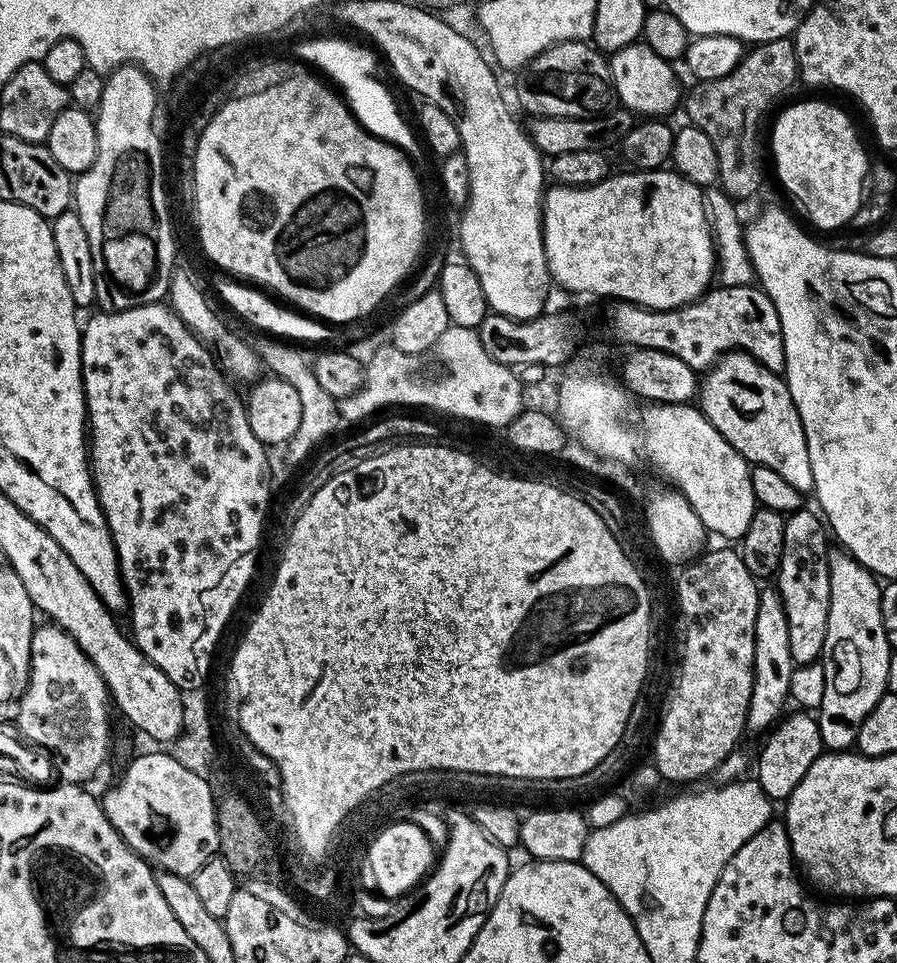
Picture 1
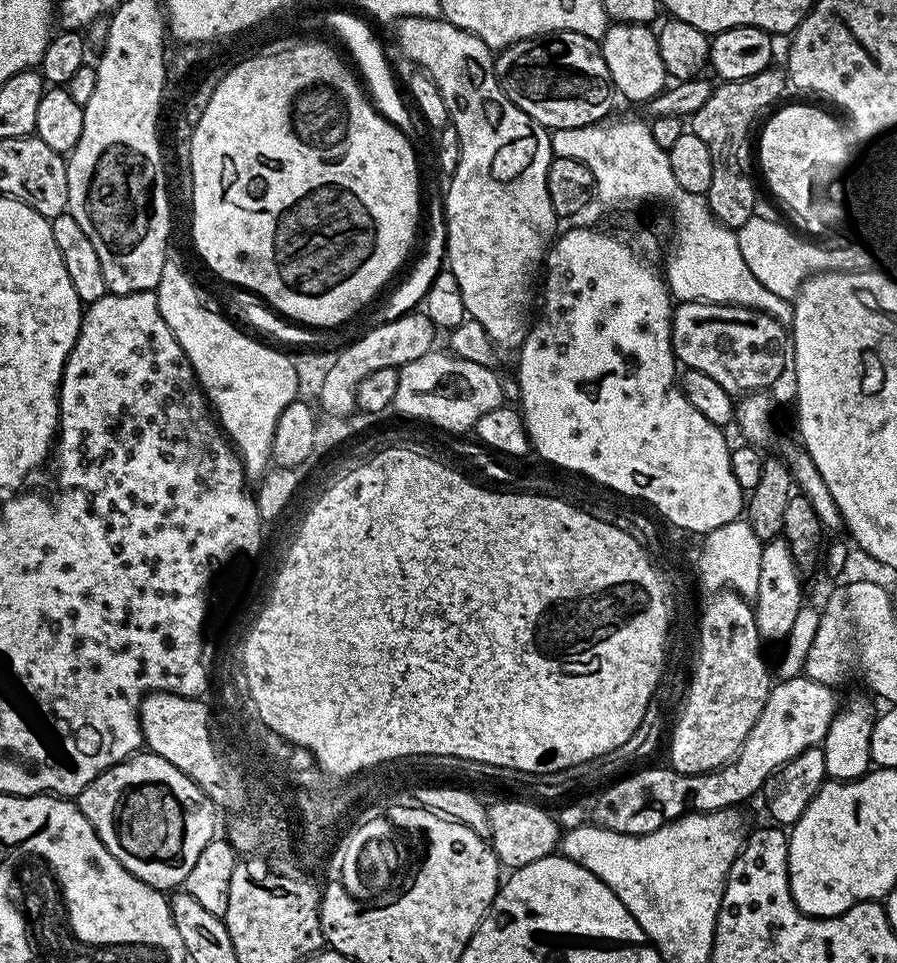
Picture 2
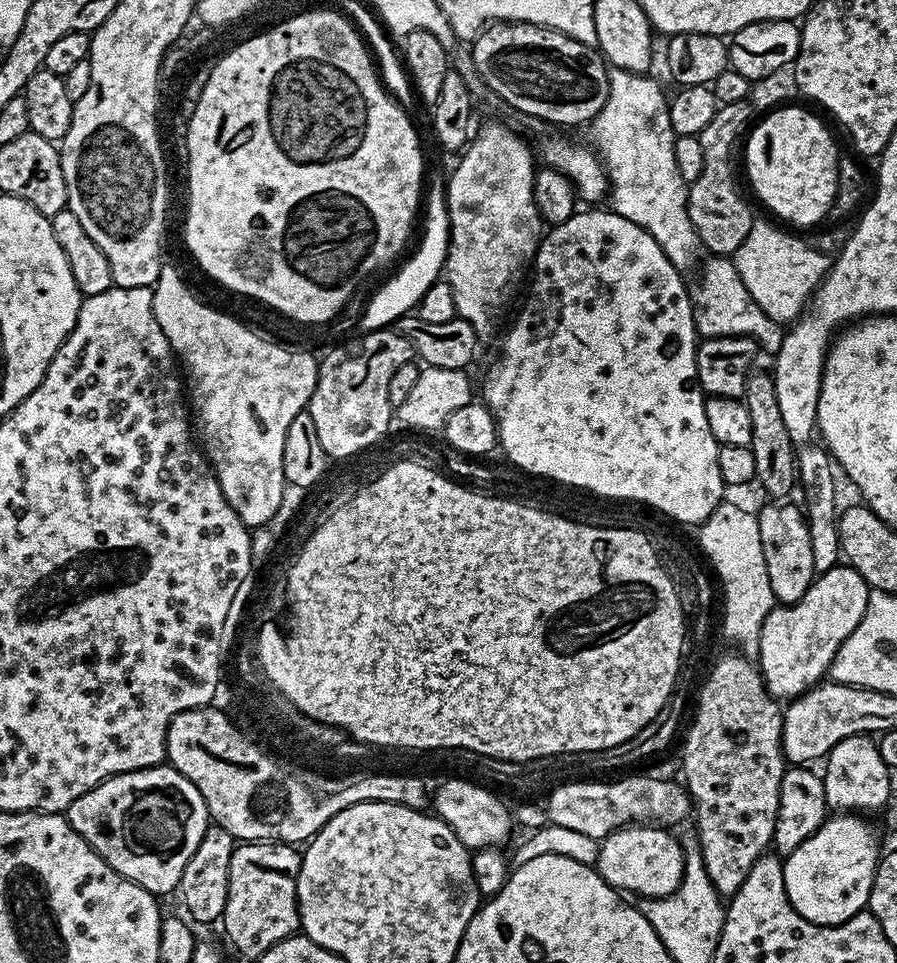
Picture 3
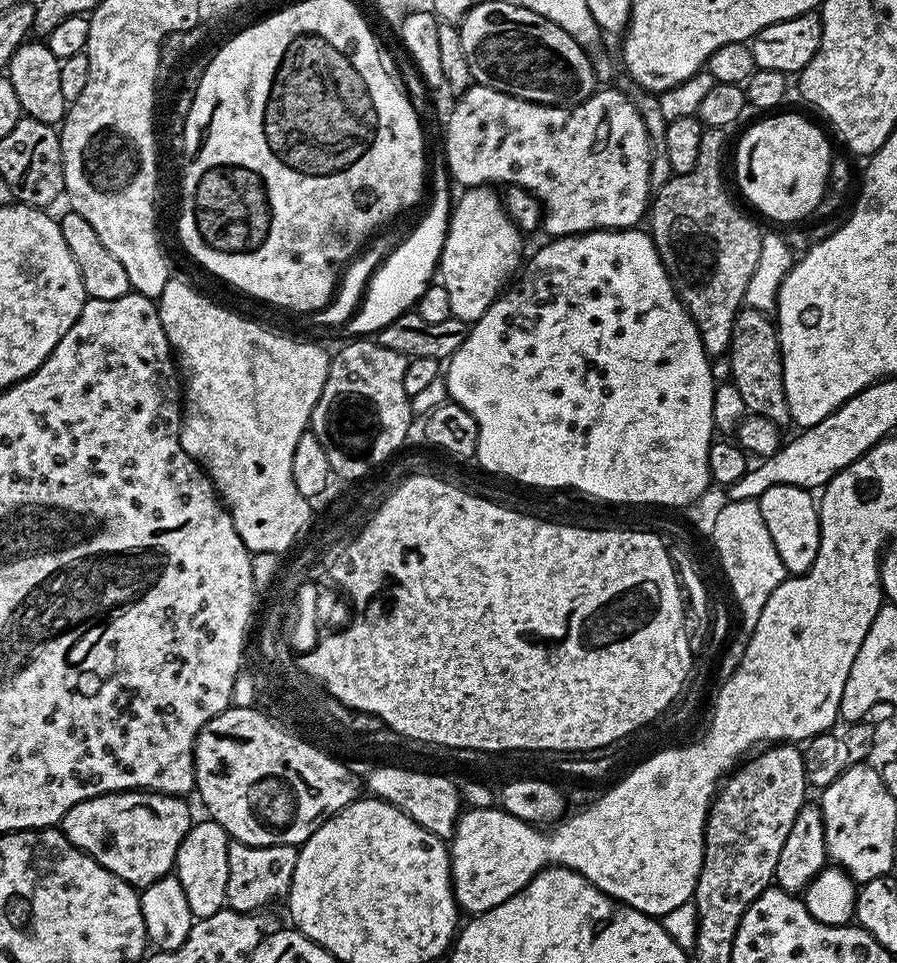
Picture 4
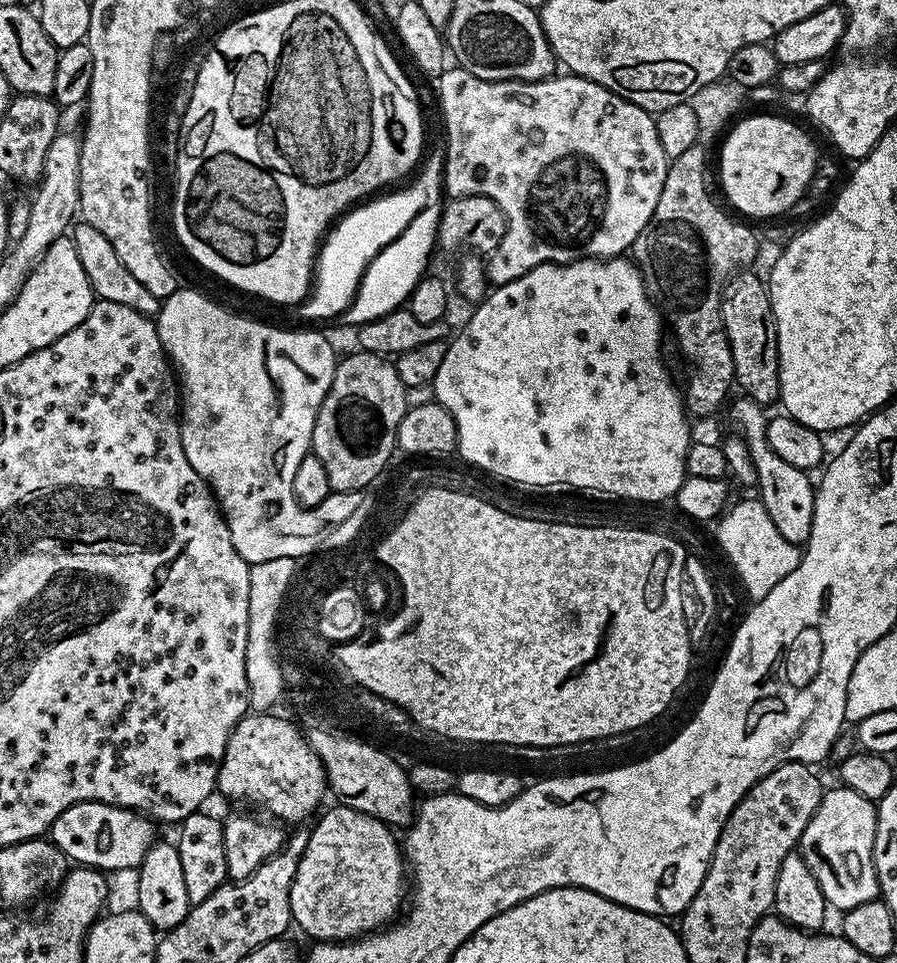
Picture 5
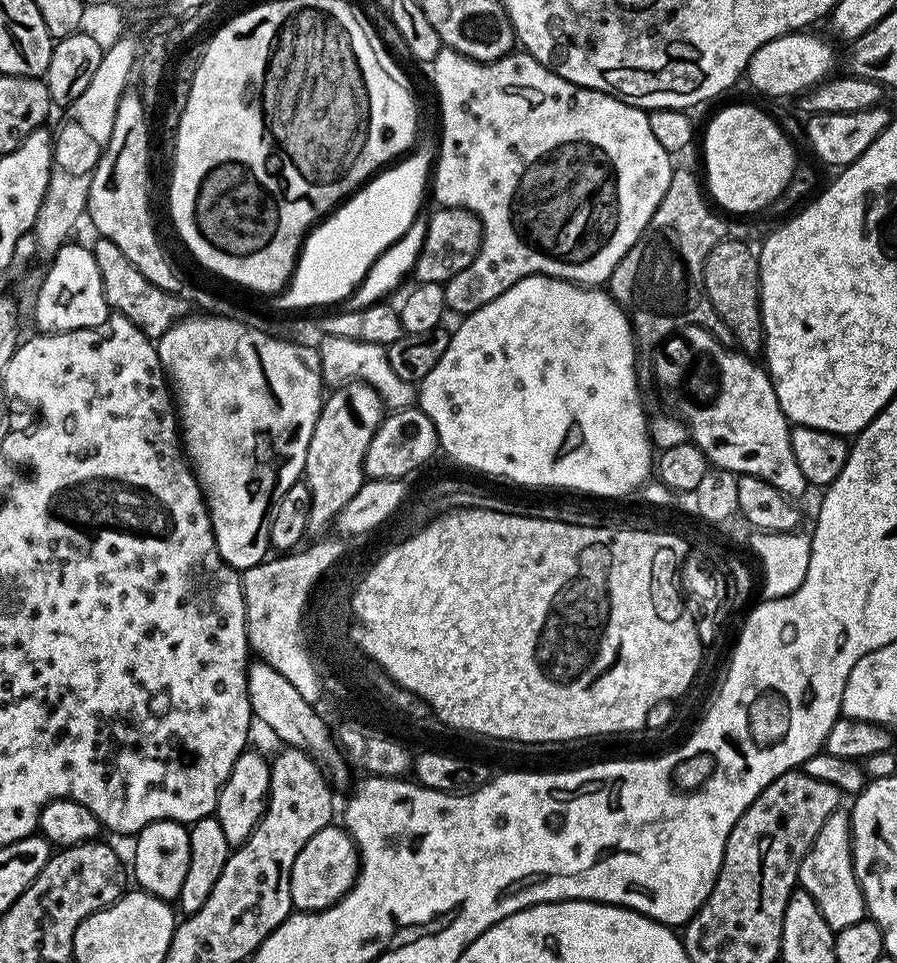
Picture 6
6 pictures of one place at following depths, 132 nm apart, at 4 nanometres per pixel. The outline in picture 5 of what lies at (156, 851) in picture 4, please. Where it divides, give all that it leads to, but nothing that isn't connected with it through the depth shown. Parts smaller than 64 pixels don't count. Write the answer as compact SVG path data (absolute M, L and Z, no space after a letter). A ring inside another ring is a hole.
M87 800L58 814L50 829L50 839L63 850L69 861L113 874L112 872L120 872L123 868L139 869L152 845L157 843L155 827L157 825L149 817L130 808Z

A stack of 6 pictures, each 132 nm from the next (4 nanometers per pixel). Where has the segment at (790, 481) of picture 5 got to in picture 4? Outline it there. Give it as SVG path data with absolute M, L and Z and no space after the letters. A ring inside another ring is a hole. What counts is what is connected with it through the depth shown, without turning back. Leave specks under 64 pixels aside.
M770 486L760 495L758 501L762 521L770 532L771 541L782 560L782 566L788 574L808 572L814 566L814 558L818 558L820 545L820 513L813 493L807 488L798 486Z

